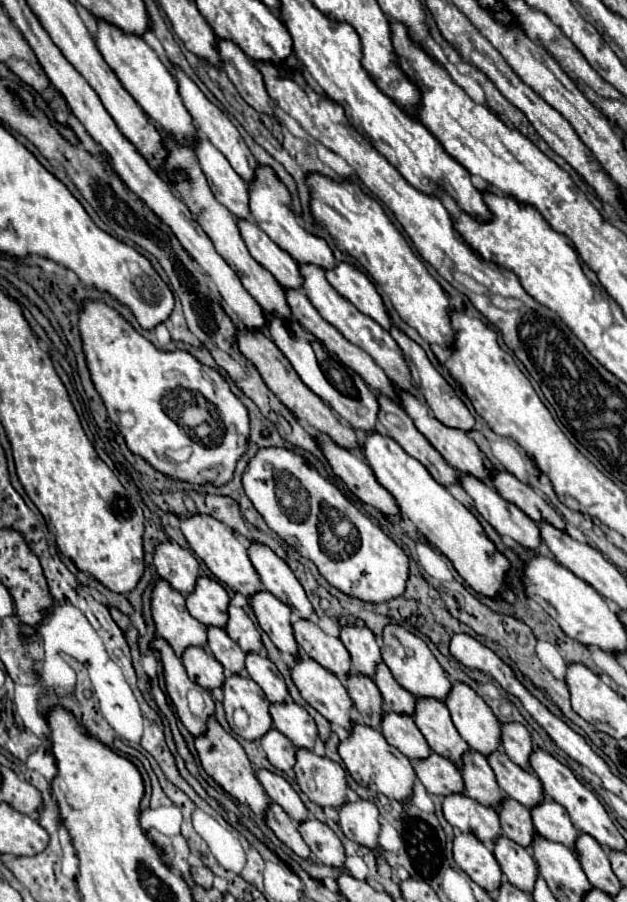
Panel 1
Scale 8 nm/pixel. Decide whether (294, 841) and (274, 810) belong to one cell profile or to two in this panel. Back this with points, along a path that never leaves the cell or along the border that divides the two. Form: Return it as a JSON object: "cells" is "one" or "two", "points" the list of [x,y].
{"cells":"one","points":[[285,825]]}

